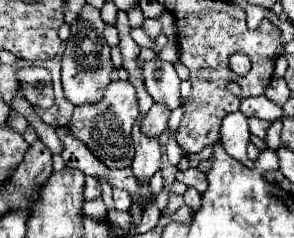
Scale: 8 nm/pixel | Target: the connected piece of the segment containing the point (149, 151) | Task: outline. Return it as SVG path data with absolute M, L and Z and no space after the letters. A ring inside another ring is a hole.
M141 117L137 119L137 123L133 127L135 159L131 163L131 169L133 169L133 175L139 183L147 183L159 171L161 153L159 153L159 141L157 139L149 139L149 137L139 133L139 121L141 121Z

